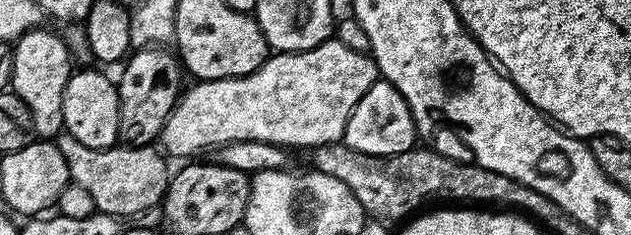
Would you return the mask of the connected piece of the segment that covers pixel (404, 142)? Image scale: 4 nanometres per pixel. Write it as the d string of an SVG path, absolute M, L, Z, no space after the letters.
M377 78L370 90L362 94L358 106L354 106L346 122L343 143L367 156L393 156L414 147L417 143L416 128L418 122L400 91L389 80Z

